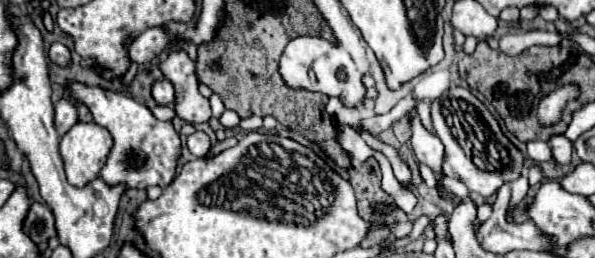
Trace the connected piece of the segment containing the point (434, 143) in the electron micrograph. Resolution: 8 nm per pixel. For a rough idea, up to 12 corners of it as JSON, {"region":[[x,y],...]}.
{"region":[[418,115],[410,117],[410,145],[440,185],[444,145]]}

